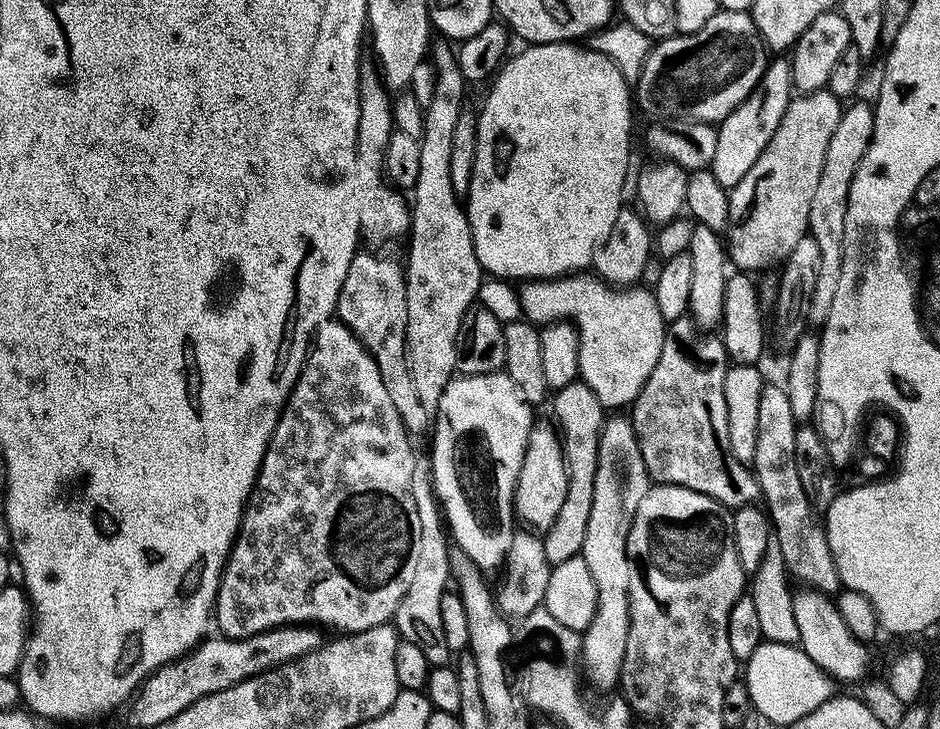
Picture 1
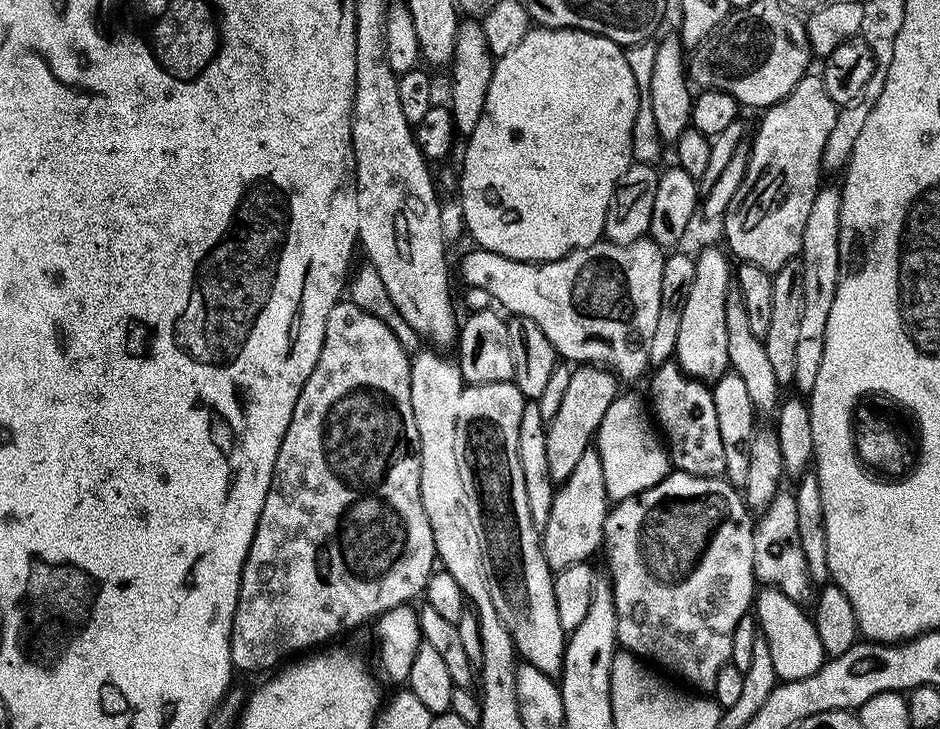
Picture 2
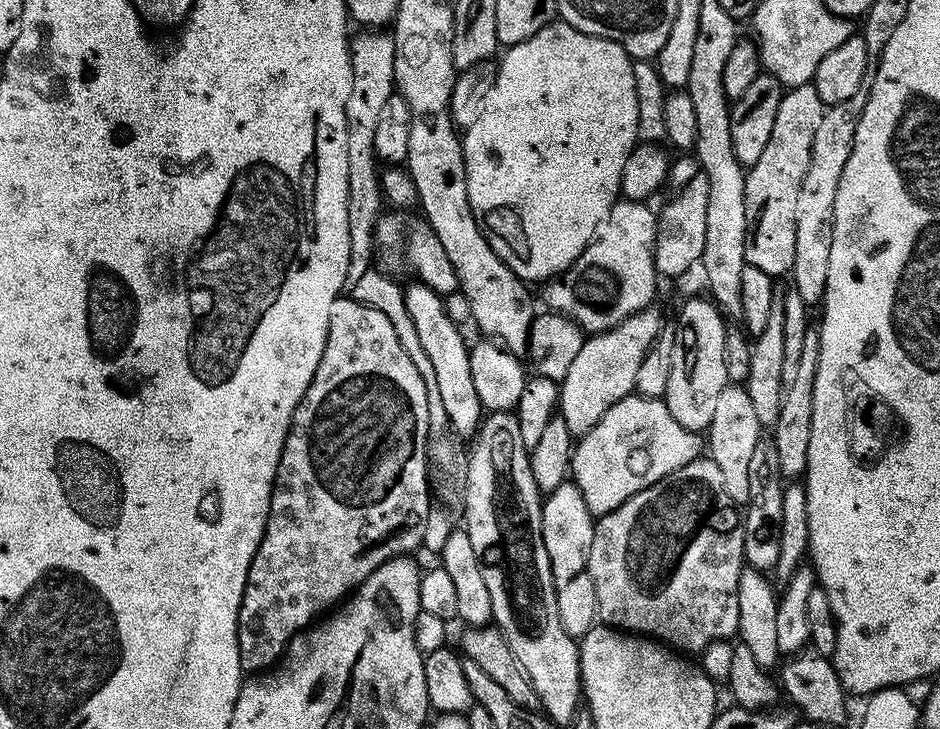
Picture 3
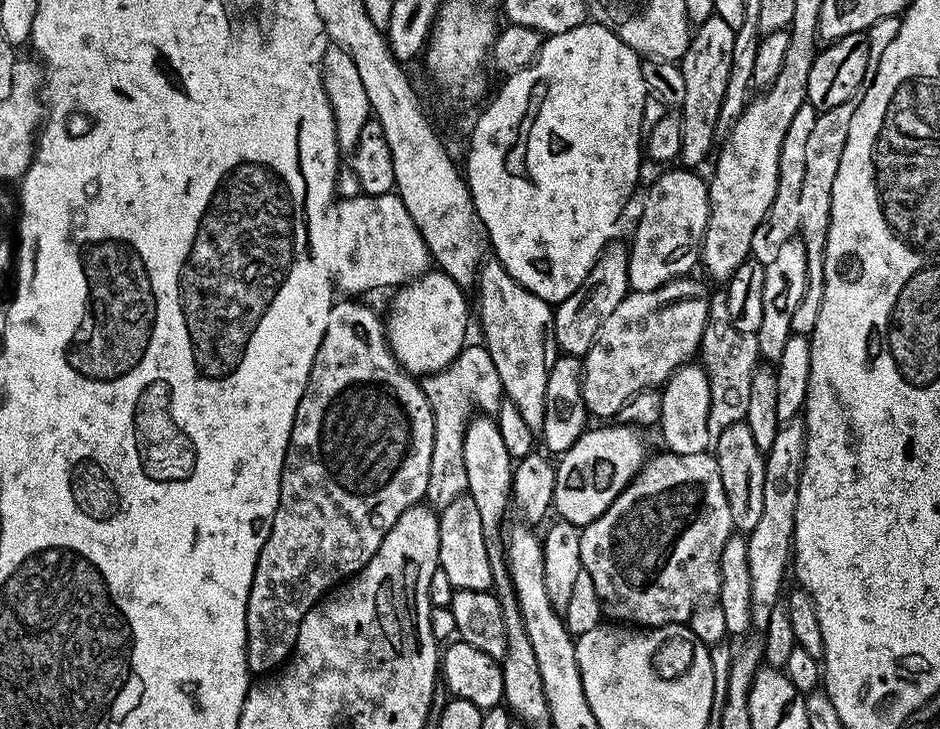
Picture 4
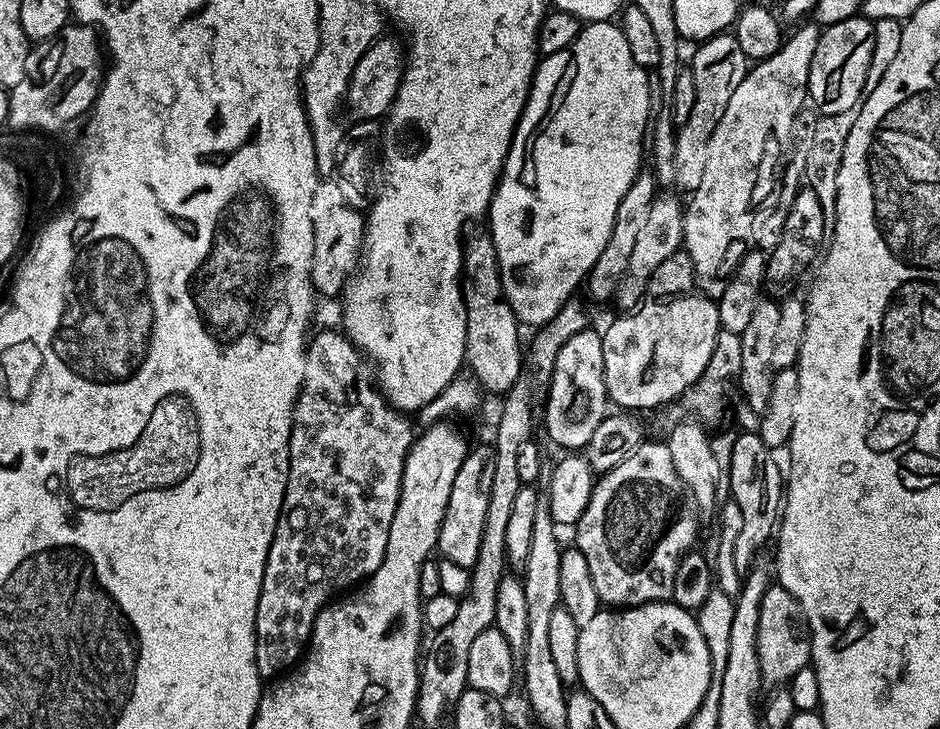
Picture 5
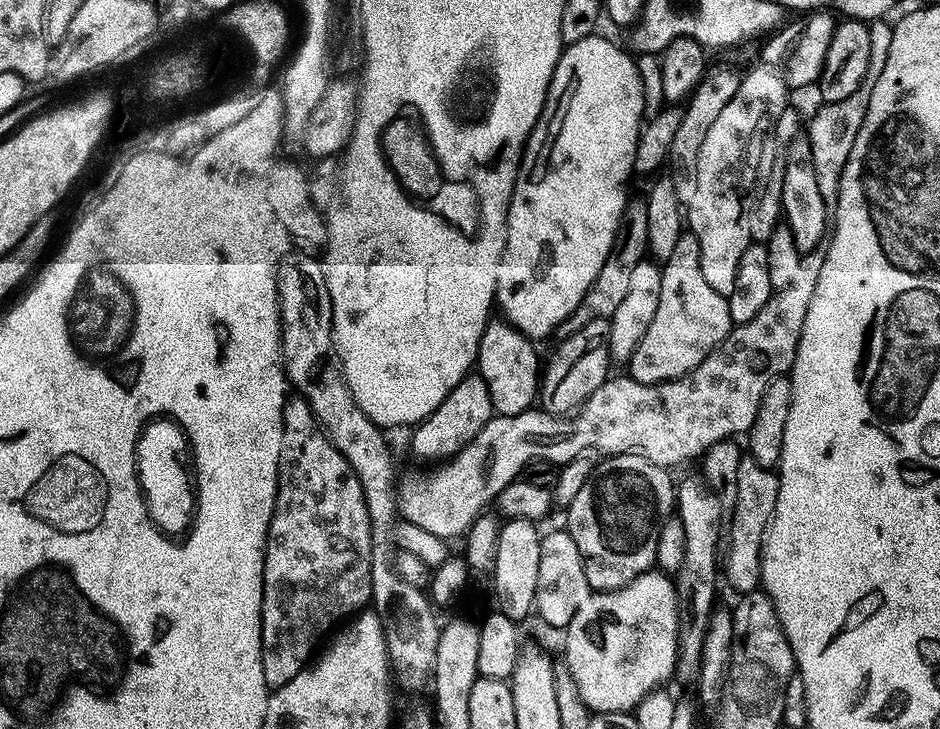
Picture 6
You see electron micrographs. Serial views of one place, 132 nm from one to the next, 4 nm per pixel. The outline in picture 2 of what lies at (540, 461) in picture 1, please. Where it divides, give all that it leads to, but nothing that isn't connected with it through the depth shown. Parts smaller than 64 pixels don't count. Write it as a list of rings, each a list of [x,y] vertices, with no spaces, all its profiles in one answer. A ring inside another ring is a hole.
[[[591,366],[572,368],[572,377],[566,385],[562,406],[558,406],[558,412],[546,424],[546,466],[553,482],[562,482],[570,478],[574,466],[578,466],[582,454],[589,448],[596,435],[604,411],[608,409],[610,402],[614,402],[617,398],[616,384],[618,385],[617,377],[613,376],[607,368]]]

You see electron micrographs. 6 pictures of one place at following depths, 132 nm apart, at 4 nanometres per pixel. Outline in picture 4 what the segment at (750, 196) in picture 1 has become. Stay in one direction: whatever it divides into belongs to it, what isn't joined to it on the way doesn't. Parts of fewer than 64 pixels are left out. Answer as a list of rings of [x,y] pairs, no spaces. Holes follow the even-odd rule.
[[[806,102],[800,107],[798,114],[794,114],[794,118],[786,130],[786,138],[782,142],[780,151],[778,188],[774,194],[772,205],[768,207],[768,212],[762,218],[758,230],[754,230],[752,239],[750,256],[759,264],[769,264],[778,255],[780,247],[784,243],[790,242],[790,238],[800,231],[799,214],[801,213],[802,178],[805,177],[806,169],[806,142],[809,141],[809,135],[813,132],[817,115],[818,111],[815,106]]]

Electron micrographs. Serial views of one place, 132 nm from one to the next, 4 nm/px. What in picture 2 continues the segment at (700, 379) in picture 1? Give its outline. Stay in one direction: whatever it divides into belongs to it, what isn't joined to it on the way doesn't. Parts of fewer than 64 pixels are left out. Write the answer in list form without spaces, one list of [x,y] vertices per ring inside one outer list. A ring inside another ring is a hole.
[[[675,362],[661,364],[651,376],[647,399],[667,447],[671,467],[677,472],[689,472],[695,476],[723,477],[726,454],[722,451],[722,436],[718,431],[718,414],[714,411],[711,387],[705,381],[686,375]]]

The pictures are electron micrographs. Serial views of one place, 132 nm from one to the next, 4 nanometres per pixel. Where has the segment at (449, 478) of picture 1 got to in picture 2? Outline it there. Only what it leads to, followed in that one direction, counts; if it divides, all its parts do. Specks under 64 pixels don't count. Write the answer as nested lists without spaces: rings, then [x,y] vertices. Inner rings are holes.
[[[512,380],[467,385],[458,398],[454,454],[458,457],[458,470],[462,473],[462,494],[470,526],[474,526],[474,534],[478,534],[478,546],[484,555],[484,573],[488,575],[494,610],[498,610],[498,618],[502,620],[502,626],[506,626],[517,653],[538,670],[555,677],[564,664],[566,633],[562,622],[558,622],[558,606],[554,606],[552,585],[554,573],[544,557],[541,533],[530,518],[526,482],[522,474],[522,462],[518,458],[518,434],[525,403],[525,396]]]

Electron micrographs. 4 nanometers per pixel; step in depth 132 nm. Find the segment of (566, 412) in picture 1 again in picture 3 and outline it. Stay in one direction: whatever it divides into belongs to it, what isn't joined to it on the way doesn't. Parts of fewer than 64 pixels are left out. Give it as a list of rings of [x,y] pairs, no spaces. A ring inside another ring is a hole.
[[[565,482],[543,497],[542,542],[550,558],[552,580],[557,586],[570,582],[570,578],[578,578],[578,574],[586,571],[588,551],[595,529],[596,520],[576,484]]]

